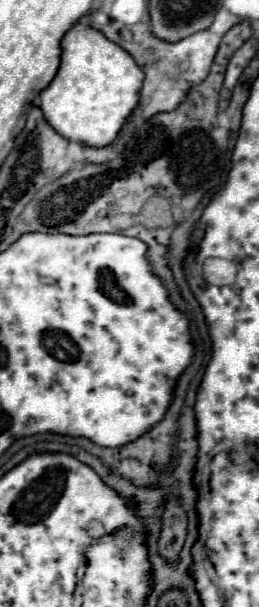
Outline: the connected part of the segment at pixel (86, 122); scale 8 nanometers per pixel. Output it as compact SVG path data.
M78 21L62 37L62 63L52 83L40 93L40 109L46 115L46 121L62 137L90 147L104 147L116 139L120 127L136 107L142 81L144 81L144 73L120 45L106 39L98 29Z

